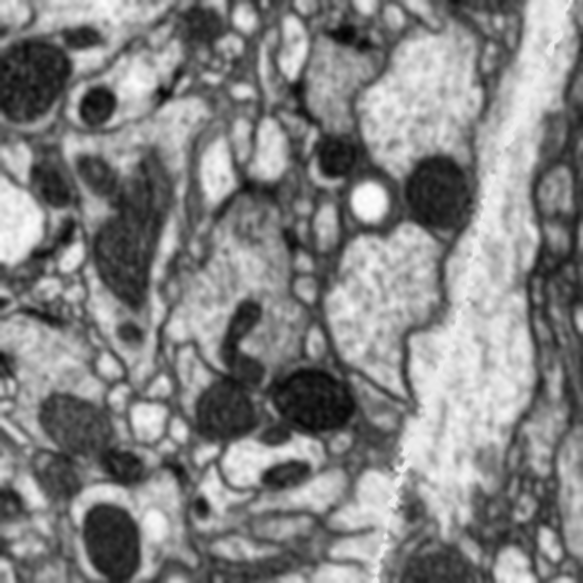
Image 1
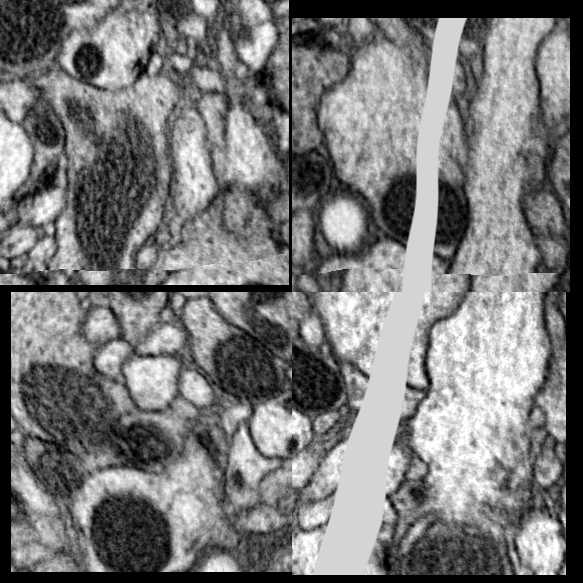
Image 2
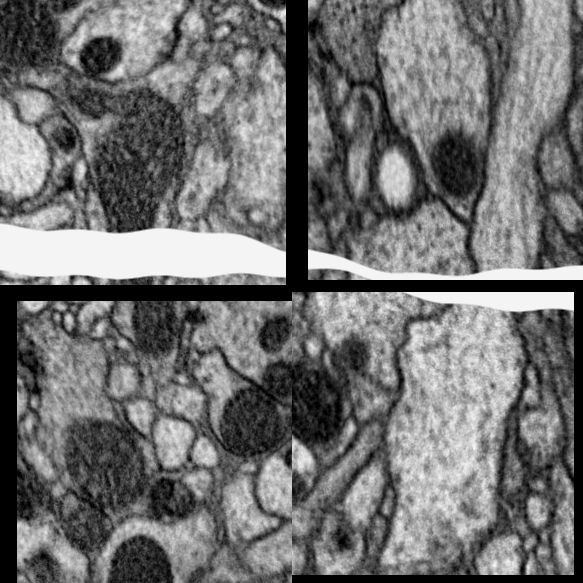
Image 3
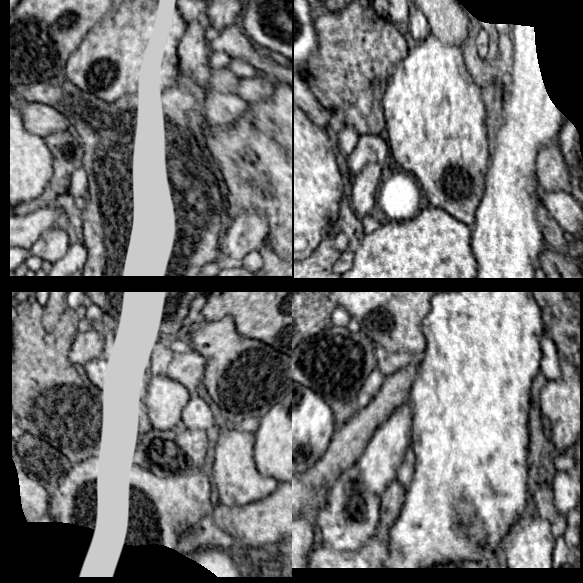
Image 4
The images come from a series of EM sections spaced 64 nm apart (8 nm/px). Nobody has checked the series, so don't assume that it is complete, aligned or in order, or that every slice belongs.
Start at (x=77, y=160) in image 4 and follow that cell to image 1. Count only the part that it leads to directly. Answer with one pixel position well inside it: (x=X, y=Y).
(x=52, y=184)

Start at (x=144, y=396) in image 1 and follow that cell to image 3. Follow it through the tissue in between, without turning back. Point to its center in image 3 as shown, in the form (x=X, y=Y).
(x=188, y=402)

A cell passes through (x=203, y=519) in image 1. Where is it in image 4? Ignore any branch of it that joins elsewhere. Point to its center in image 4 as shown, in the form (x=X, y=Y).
(x=238, y=483)

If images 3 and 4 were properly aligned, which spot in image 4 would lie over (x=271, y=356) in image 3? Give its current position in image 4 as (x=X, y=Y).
(x=286, y=318)

